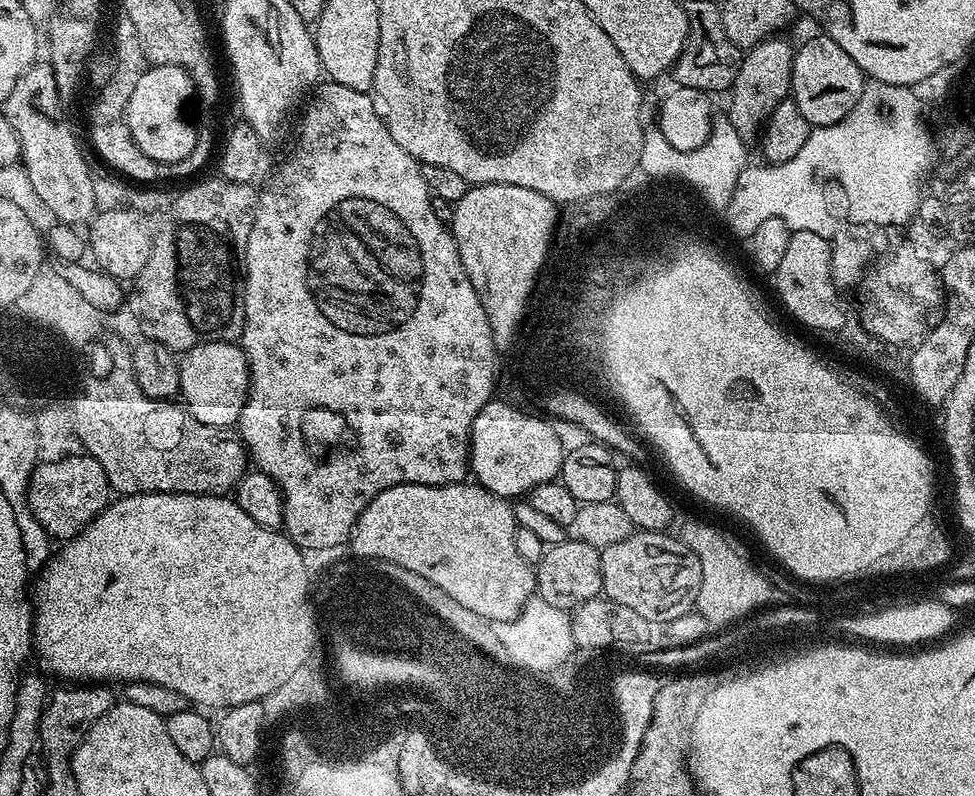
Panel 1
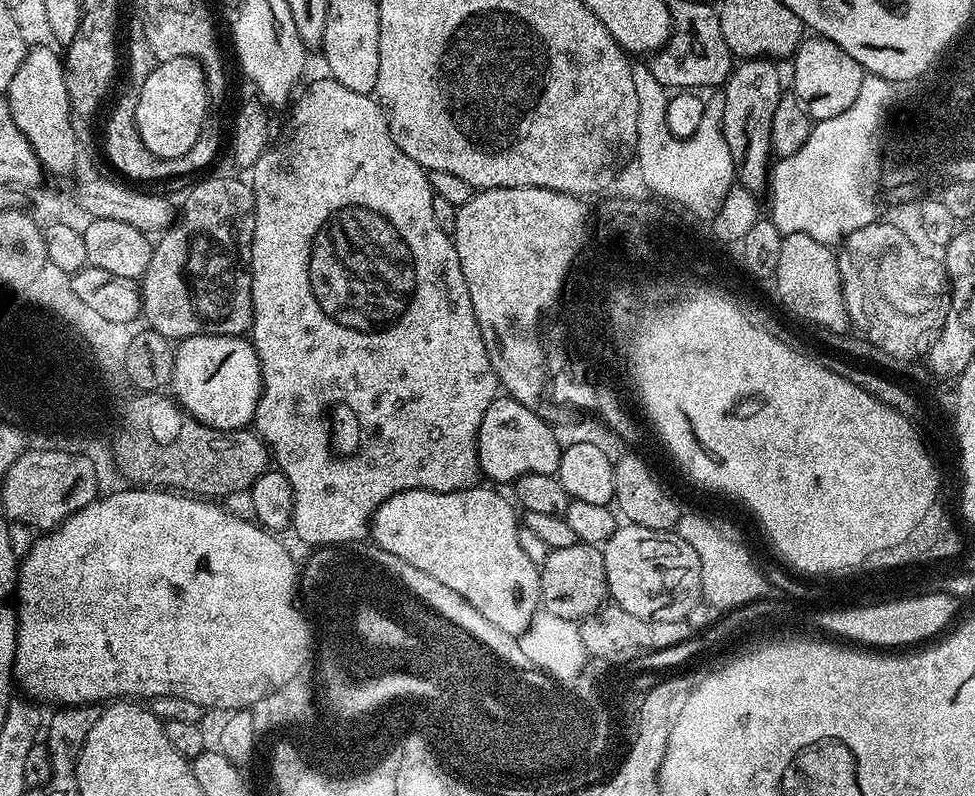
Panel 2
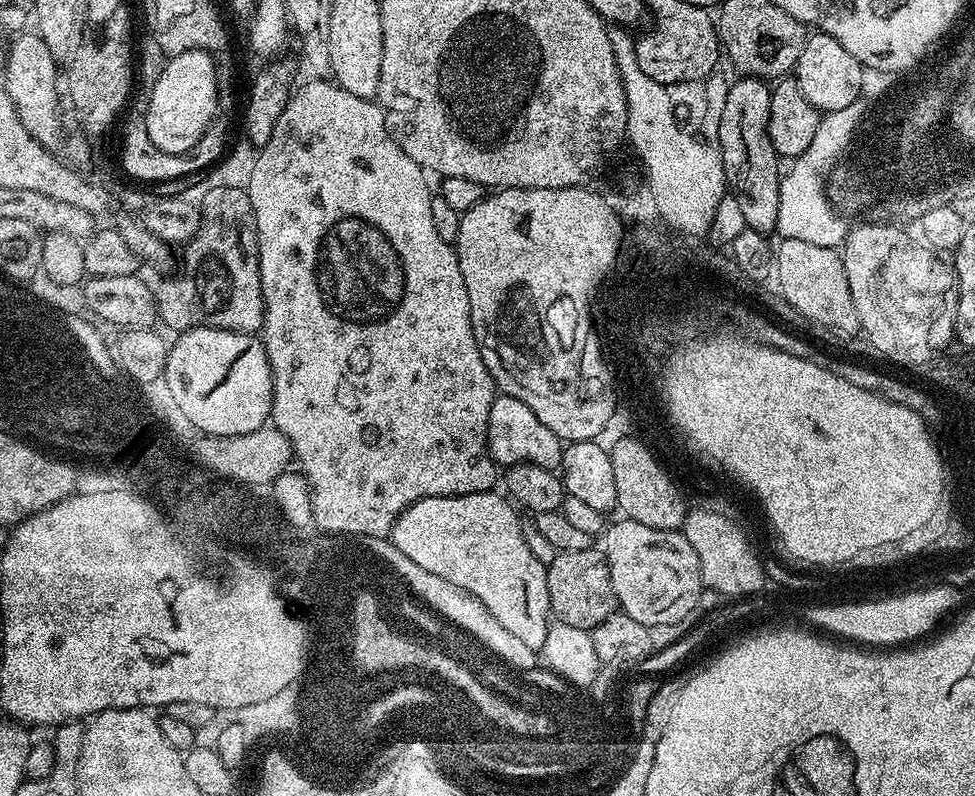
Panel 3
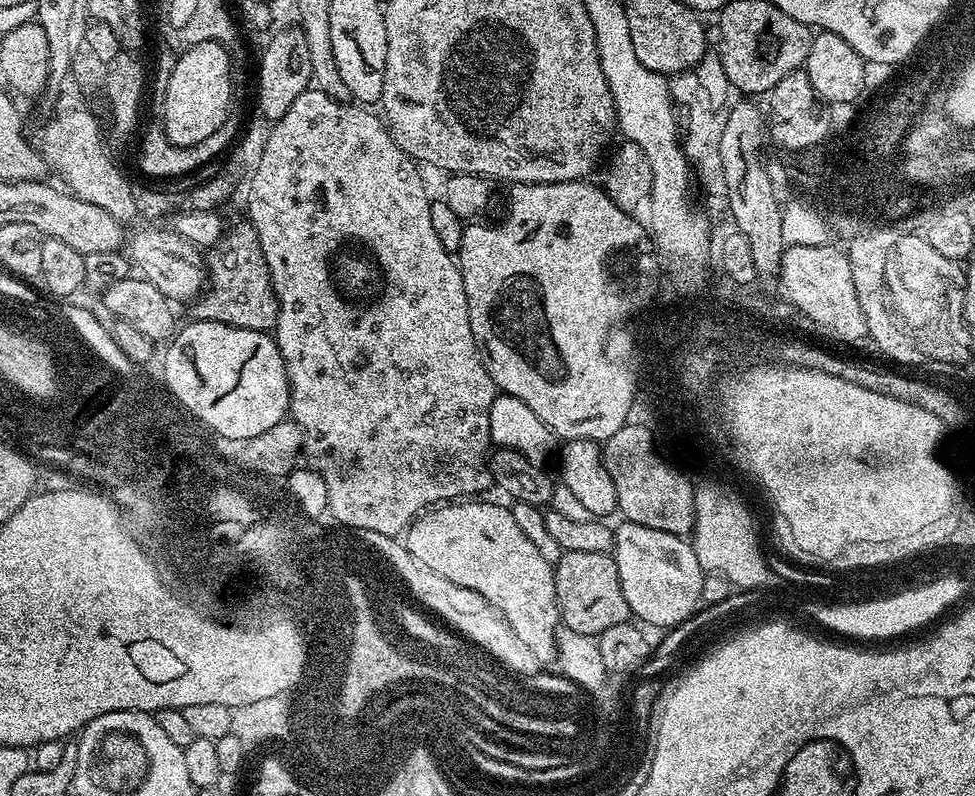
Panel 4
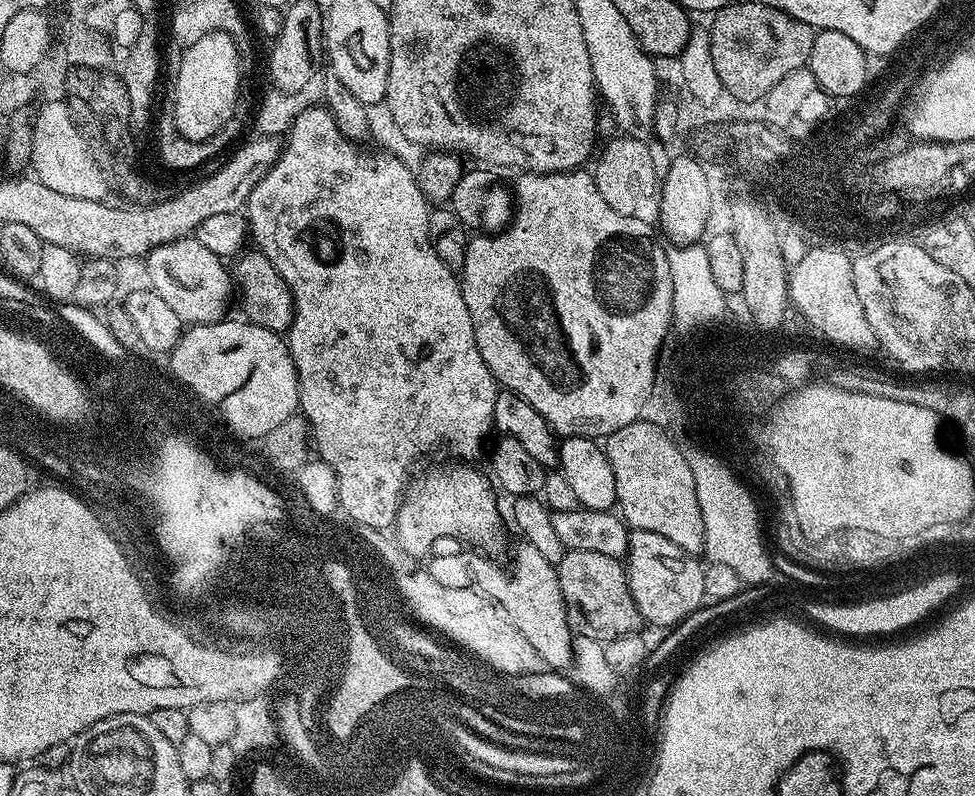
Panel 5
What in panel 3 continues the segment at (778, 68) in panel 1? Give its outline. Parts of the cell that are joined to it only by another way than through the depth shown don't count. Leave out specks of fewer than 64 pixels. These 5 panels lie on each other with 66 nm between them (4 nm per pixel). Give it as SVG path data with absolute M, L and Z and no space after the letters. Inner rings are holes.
M744 76L731 81L726 106L722 107L716 124L715 143L724 163L727 187L738 198L745 225L756 232L772 234L778 222L780 197L781 157L776 155L770 142L770 98L772 88L763 79Z

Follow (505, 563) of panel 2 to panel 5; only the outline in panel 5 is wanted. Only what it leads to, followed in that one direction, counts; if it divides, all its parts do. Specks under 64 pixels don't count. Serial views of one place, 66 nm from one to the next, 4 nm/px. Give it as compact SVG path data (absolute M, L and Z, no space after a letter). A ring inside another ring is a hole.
M521 543L519 547L509 572L476 550L440 556L430 565L430 571L434 578L438 578L438 582L442 582L442 586L479 590L495 600L512 619L526 642L538 650L538 658L542 658L544 665L548 668L561 668L570 661L569 643L574 633L568 625L568 605L562 598L556 565L546 562L546 558L542 558L534 546Z

